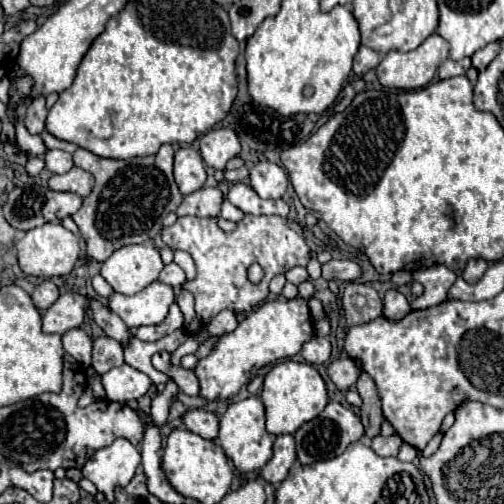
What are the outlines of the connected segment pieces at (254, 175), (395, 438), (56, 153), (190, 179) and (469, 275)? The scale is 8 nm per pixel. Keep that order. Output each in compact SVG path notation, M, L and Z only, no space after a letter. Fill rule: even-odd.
M257 162L251 168L251 188L261 196L261 198L269 198L269 200L277 200L283 198L289 186L289 178L287 172L273 164L273 162Z
M391 434L391 436L377 436L373 438L373 452L379 454L379 456L397 456L399 454L399 448L401 448L403 440L399 434Z
M49 150L45 154L45 168L51 174L65 174L73 168L73 158L69 152L63 150Z
M181 148L175 152L175 182L181 194L199 190L207 180L205 162L195 148Z
M469 260L467 262L467 268L465 268L465 272L463 272L463 278L469 282L469 284L475 284L475 282L479 282L481 280L481 276L485 274L485 270L487 270L487 262L485 260Z

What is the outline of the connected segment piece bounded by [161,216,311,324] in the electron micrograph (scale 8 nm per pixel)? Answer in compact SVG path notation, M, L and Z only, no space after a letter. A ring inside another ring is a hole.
M183 216L177 218L173 226L163 228L161 234L171 250L185 250L195 260L197 278L187 282L185 288L195 294L195 310L203 324L209 324L221 310L231 310L233 314L251 312L267 300L269 282L277 274L285 274L293 266L307 266L311 258L303 236L291 230L281 216L245 216L231 234L225 234L217 226L217 218ZM253 262L261 264L265 272L259 284L253 284L247 278L247 268Z

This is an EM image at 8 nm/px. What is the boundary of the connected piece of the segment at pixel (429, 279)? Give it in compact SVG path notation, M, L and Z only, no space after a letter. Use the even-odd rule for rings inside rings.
M435 264L425 270L413 272L413 280L421 282L425 286L425 292L411 302L411 310L425 310L445 302L447 290L453 286L455 278L457 278L455 272L451 272L442 264Z

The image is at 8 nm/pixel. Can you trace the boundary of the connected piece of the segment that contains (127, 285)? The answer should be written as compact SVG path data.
M129 244L103 262L101 276L115 292L133 296L155 282L163 266L161 254L153 244Z

